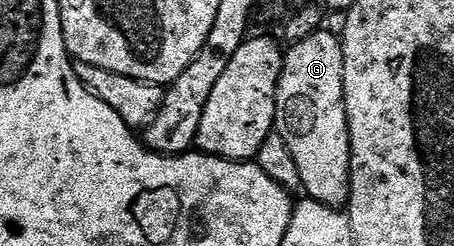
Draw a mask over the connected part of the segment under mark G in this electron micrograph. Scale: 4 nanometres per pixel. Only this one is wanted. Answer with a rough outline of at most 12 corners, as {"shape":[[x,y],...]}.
{"shape":[[340,37],[286,49],[274,131],[302,191],[342,209],[351,135]]}

